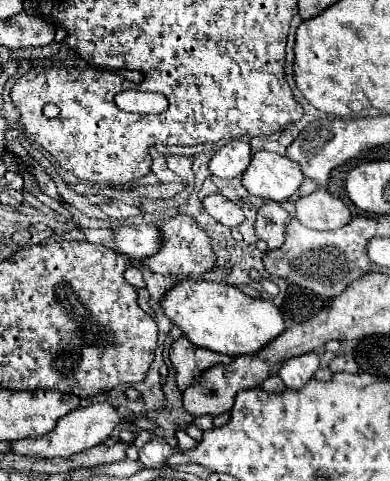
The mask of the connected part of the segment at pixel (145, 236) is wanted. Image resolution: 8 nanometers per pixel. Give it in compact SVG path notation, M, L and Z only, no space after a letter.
M122 225L112 231L118 251L128 257L144 259L160 249L160 233L152 225Z

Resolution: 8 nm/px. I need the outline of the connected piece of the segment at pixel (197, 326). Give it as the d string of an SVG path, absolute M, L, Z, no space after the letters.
M184 279L162 297L162 307L170 321L180 327L194 345L230 357L258 353L286 329L278 307L274 307L270 299L250 299L238 287L224 281Z

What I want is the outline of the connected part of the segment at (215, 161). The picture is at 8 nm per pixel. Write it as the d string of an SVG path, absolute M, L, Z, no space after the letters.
M234 139L212 155L208 169L214 177L234 179L244 173L248 163L250 163L250 145L246 141Z

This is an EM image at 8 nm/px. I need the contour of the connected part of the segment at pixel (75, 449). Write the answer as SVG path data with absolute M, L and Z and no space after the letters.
M92 403L88 407L80 407L68 415L64 415L56 429L44 437L26 437L20 441L10 443L10 453L14 455L24 455L24 457L38 457L38 459L54 459L54 457L70 457L76 455L84 449L90 449L98 443L104 443L114 429L114 425L120 421L120 415L116 413L114 407L108 403Z

